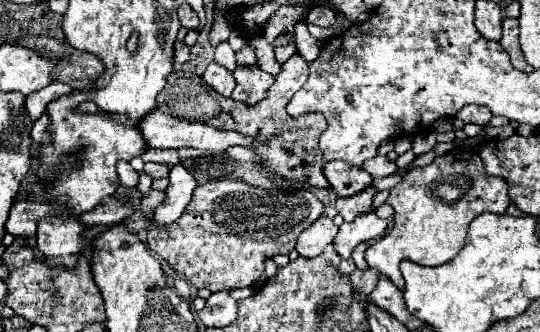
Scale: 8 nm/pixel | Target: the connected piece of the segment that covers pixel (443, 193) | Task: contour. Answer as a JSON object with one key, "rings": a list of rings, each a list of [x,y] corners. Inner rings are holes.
{"rings":[[[452,149],[450,153],[436,157],[428,167],[410,169],[390,191],[386,203],[396,211],[396,225],[384,239],[366,249],[364,259],[372,269],[386,275],[404,291],[404,279],[398,269],[404,259],[432,267],[448,263],[464,245],[470,221],[486,211],[504,213],[510,205],[510,197],[506,181],[502,177],[486,175],[484,163],[476,151]]]}

